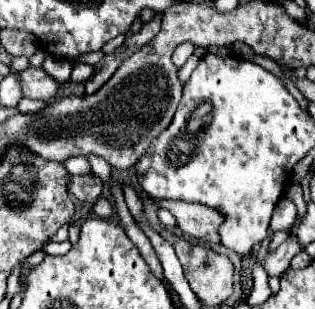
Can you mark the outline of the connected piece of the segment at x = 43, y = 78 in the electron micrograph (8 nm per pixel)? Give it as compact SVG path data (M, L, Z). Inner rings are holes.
M35 67L21 71L21 79L23 79L25 97L43 99L43 101L53 101L61 93L61 89L67 85L47 75L43 69L35 69Z

